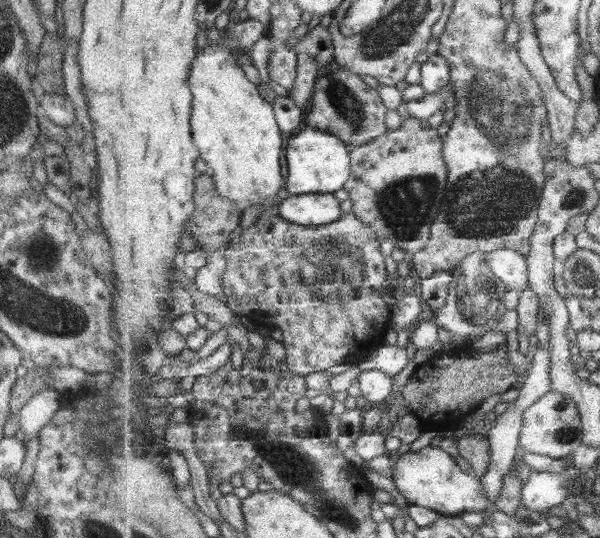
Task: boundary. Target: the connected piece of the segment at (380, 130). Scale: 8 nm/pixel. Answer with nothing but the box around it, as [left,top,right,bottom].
[307,67,389,147]

